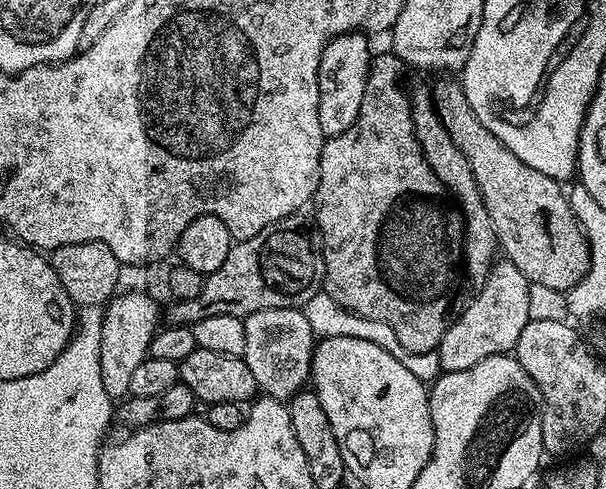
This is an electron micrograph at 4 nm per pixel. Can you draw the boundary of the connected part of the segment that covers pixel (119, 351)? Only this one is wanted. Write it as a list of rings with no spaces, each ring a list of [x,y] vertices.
[[[117,292],[116,296],[103,306],[102,319],[102,387],[106,387],[106,395],[113,399],[124,399],[130,394],[130,374],[149,357],[148,348],[152,337],[161,324],[162,309],[156,306],[156,301],[148,293]]]

